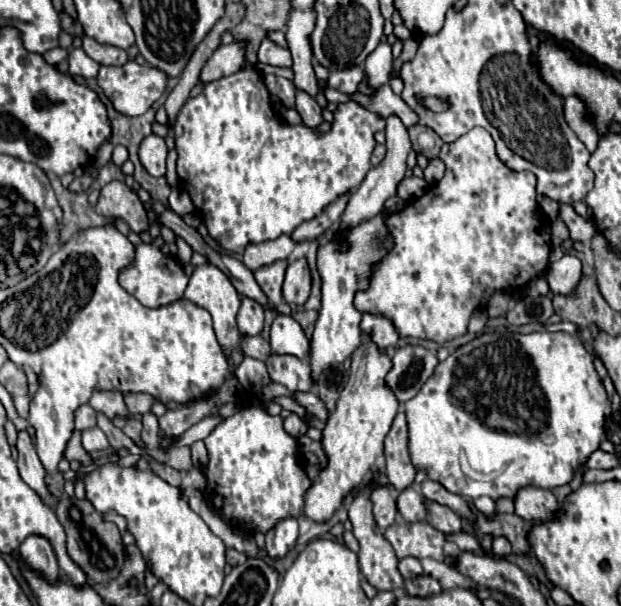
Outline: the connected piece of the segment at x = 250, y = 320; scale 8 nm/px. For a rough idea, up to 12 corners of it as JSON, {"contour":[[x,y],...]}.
{"contour":[[242,299],[238,329],[242,335],[260,335],[264,307]]}

